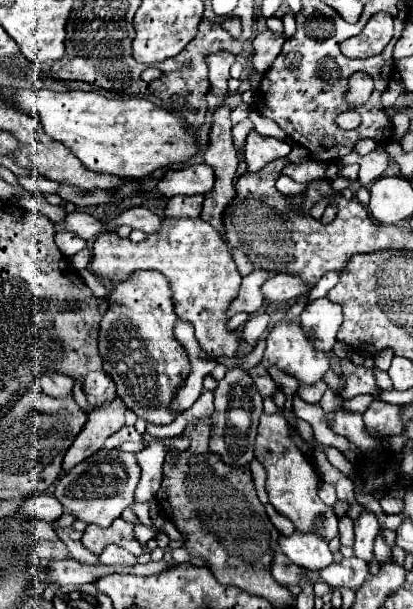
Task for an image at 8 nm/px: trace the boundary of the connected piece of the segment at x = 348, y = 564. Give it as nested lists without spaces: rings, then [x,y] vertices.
[[[343,557],[341,561],[333,561],[325,569],[321,569],[319,575],[333,589],[335,587],[357,589],[357,585],[361,585],[365,581],[365,577],[369,575],[369,567],[359,557],[349,557],[349,559]]]

